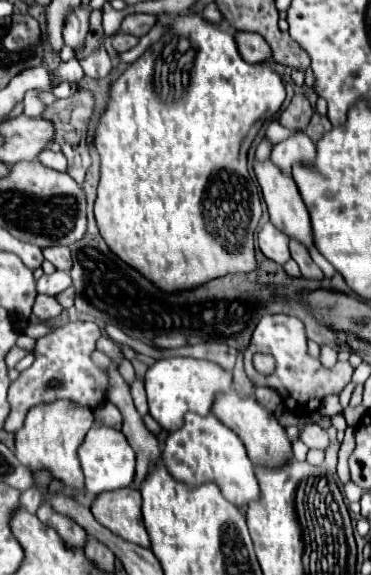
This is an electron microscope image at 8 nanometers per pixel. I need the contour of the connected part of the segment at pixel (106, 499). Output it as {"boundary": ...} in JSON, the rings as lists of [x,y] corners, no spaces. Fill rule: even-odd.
{"boundary":[[[135,488],[101,494],[101,498],[95,498],[91,512],[97,522],[109,528],[115,536],[121,536],[137,546],[151,548],[151,538],[141,516],[141,494]]]}

